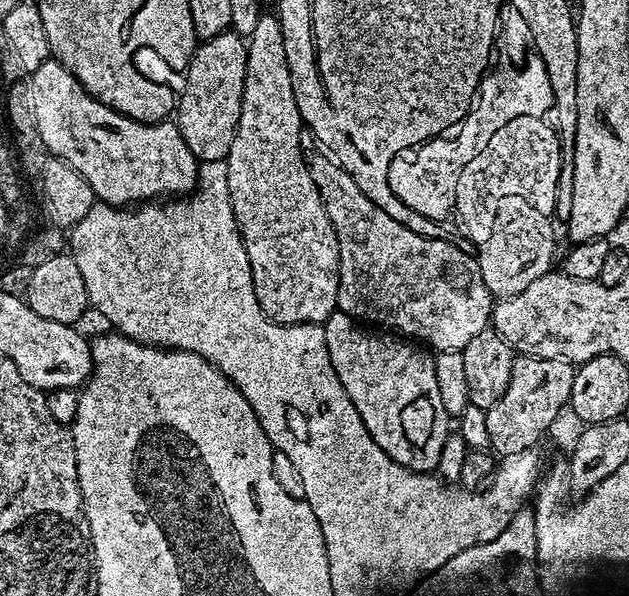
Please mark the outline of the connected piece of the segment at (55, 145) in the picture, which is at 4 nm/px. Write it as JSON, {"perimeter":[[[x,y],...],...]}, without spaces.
{"perimeter":[[[54,60],[30,71],[29,78],[41,140],[54,157],[83,174],[100,203],[131,208],[164,196],[186,196],[194,190],[199,162],[174,121],[138,122],[119,114],[98,102]]]}

